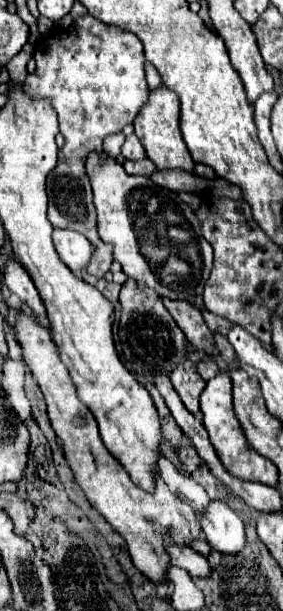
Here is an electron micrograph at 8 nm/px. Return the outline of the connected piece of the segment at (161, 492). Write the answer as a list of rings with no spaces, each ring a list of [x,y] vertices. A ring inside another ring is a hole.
[[[20,315],[16,321],[16,339],[22,347],[22,355],[26,365],[30,367],[34,379],[38,381],[46,405],[48,405],[48,417],[52,423],[52,429],[56,431],[64,457],[82,487],[88,501],[104,515],[104,519],[118,531],[126,543],[130,557],[134,565],[144,567],[144,573],[150,577],[152,583],[166,583],[166,573],[170,567],[170,555],[166,551],[166,539],[172,539],[174,545],[188,545],[192,539],[202,537],[200,523],[188,503],[184,503],[178,495],[174,495],[160,473],[154,475],[156,489],[152,493],[140,489],[132,483],[128,471],[122,467],[122,463],[110,455],[110,451],[102,445],[102,439],[98,435],[98,425],[92,417],[92,413],[82,405],[78,399],[74,381],[62,363],[58,349],[50,337],[50,331],[40,327],[32,317]]]

